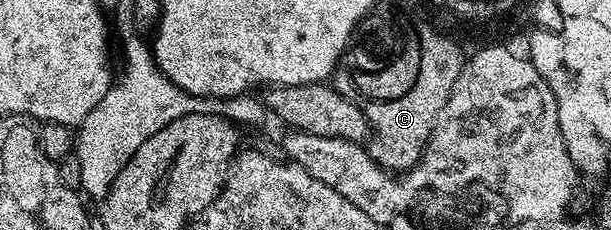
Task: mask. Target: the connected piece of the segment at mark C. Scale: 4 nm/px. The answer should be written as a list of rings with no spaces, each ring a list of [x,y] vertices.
[[[434,26],[428,31],[419,31],[419,39],[431,39],[431,43],[423,43],[423,67],[419,67],[419,83],[411,83],[408,88],[397,90],[396,99],[359,99],[347,83],[340,84],[337,89],[350,102],[362,108],[373,132],[366,144],[367,153],[372,161],[392,173],[406,173],[423,158],[437,117],[441,109],[445,109],[445,101],[449,93],[453,93],[453,85],[457,85],[457,77],[465,62],[465,55],[459,52],[458,45]]]

